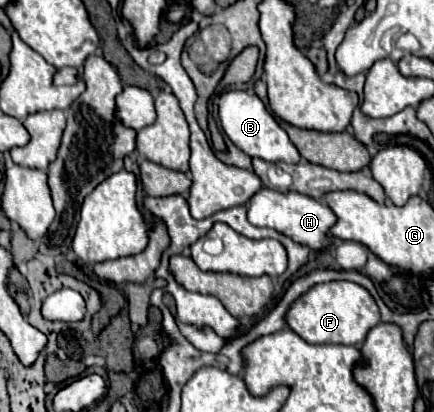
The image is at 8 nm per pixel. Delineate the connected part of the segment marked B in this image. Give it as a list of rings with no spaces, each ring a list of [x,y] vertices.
[[[230,90],[220,94],[218,116],[226,136],[248,156],[262,158],[266,162],[288,162],[288,164],[300,162],[300,152],[296,150],[284,128],[274,120],[274,116],[266,110],[266,106],[256,94],[242,90]]]

